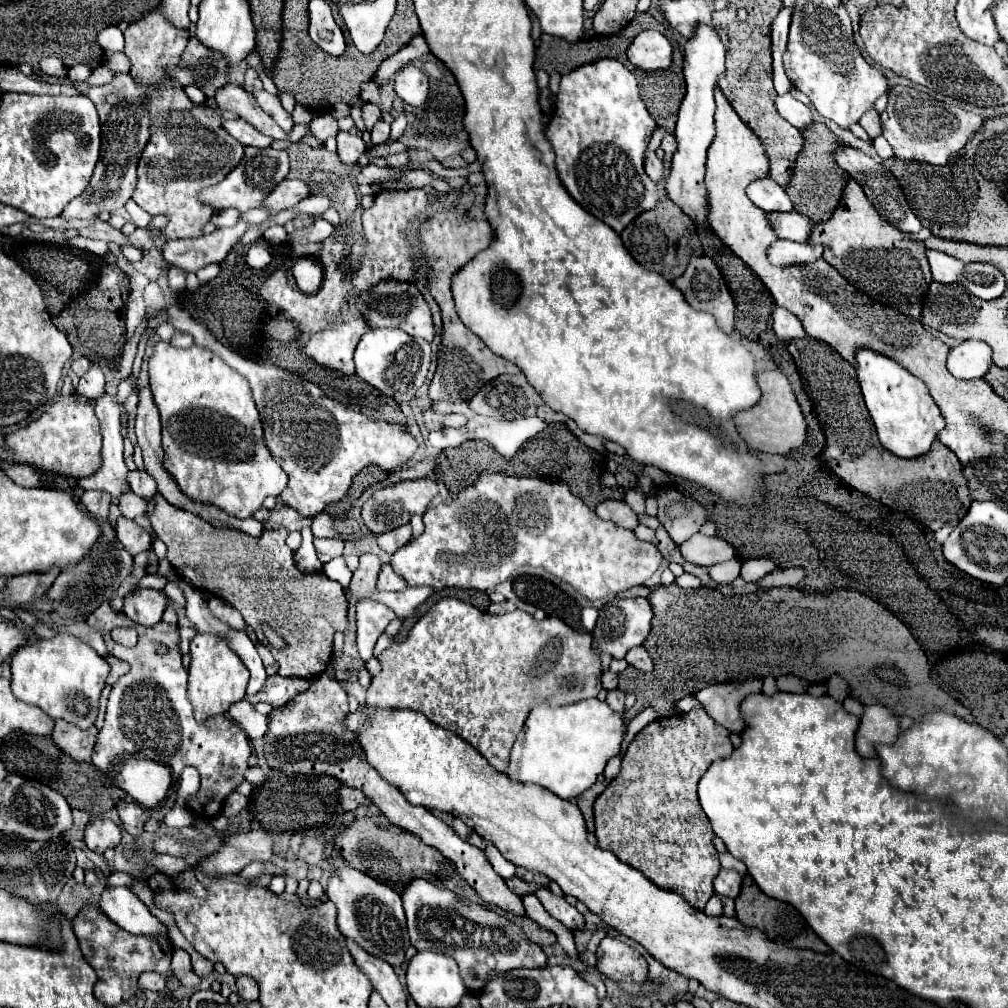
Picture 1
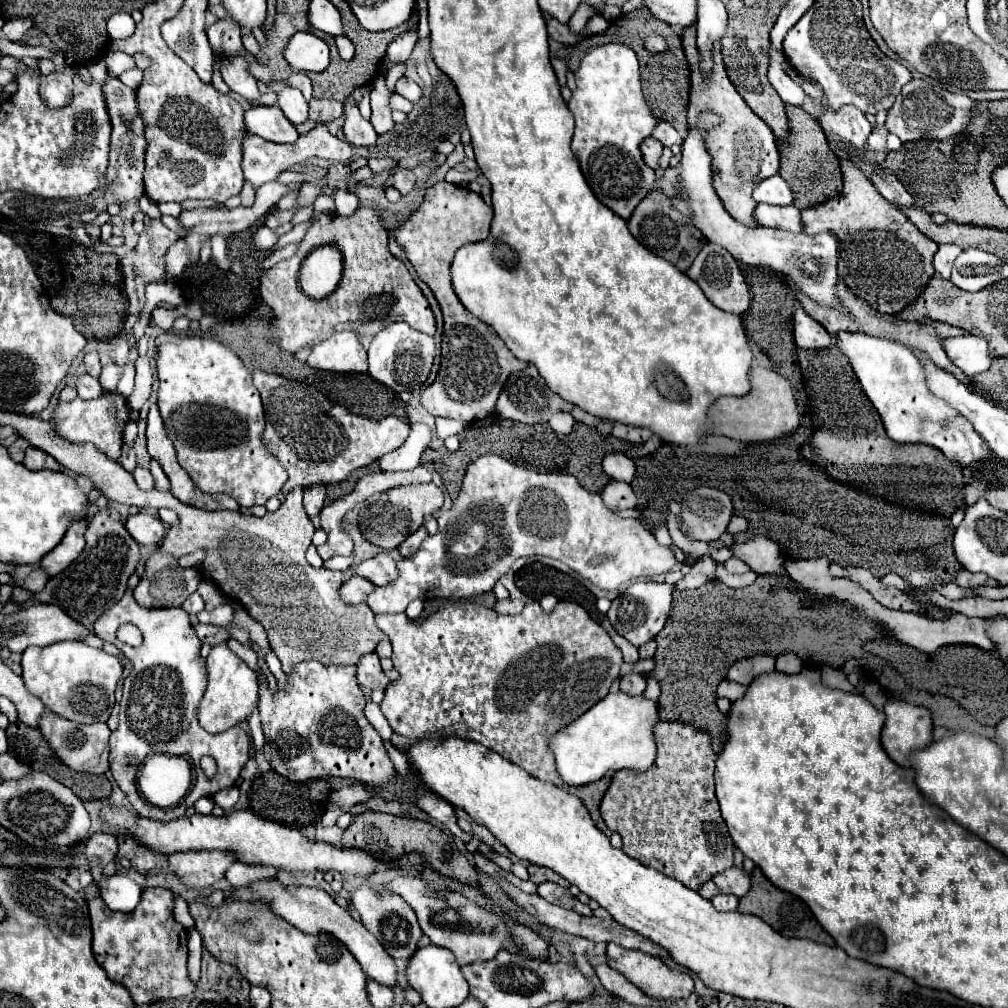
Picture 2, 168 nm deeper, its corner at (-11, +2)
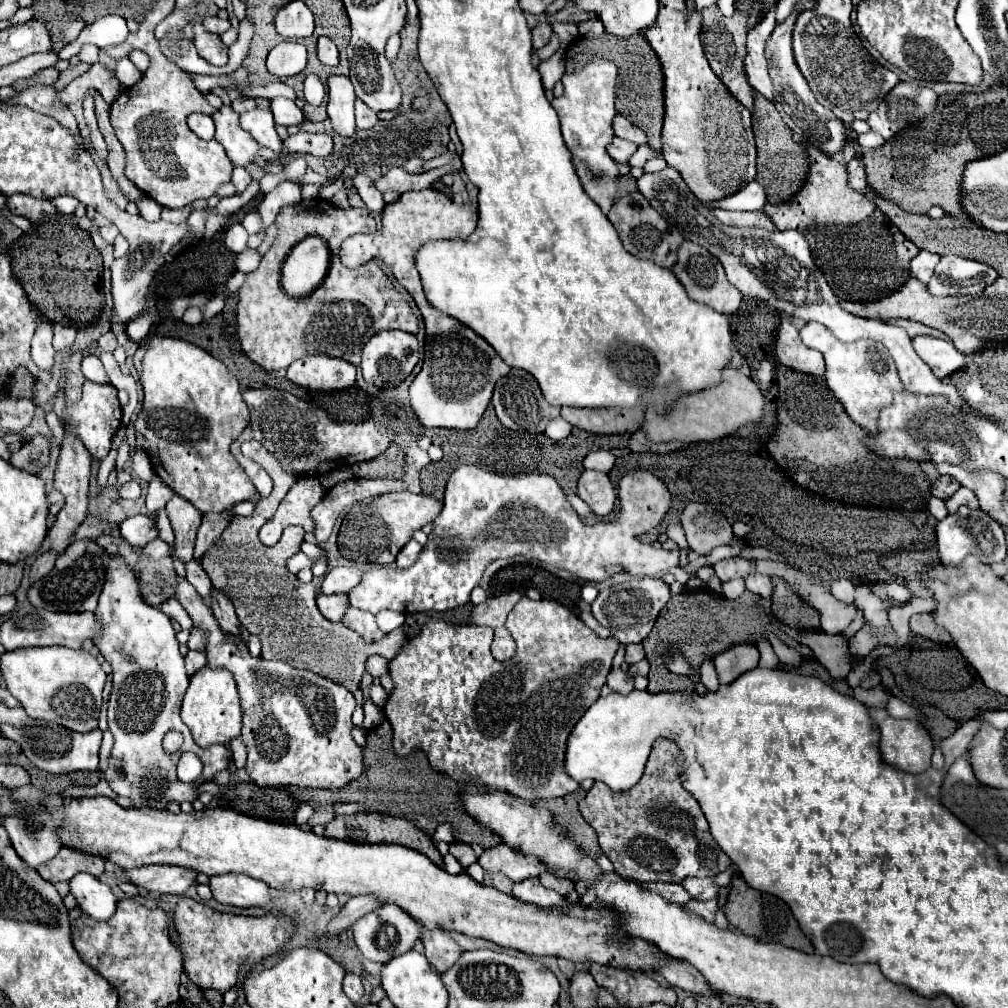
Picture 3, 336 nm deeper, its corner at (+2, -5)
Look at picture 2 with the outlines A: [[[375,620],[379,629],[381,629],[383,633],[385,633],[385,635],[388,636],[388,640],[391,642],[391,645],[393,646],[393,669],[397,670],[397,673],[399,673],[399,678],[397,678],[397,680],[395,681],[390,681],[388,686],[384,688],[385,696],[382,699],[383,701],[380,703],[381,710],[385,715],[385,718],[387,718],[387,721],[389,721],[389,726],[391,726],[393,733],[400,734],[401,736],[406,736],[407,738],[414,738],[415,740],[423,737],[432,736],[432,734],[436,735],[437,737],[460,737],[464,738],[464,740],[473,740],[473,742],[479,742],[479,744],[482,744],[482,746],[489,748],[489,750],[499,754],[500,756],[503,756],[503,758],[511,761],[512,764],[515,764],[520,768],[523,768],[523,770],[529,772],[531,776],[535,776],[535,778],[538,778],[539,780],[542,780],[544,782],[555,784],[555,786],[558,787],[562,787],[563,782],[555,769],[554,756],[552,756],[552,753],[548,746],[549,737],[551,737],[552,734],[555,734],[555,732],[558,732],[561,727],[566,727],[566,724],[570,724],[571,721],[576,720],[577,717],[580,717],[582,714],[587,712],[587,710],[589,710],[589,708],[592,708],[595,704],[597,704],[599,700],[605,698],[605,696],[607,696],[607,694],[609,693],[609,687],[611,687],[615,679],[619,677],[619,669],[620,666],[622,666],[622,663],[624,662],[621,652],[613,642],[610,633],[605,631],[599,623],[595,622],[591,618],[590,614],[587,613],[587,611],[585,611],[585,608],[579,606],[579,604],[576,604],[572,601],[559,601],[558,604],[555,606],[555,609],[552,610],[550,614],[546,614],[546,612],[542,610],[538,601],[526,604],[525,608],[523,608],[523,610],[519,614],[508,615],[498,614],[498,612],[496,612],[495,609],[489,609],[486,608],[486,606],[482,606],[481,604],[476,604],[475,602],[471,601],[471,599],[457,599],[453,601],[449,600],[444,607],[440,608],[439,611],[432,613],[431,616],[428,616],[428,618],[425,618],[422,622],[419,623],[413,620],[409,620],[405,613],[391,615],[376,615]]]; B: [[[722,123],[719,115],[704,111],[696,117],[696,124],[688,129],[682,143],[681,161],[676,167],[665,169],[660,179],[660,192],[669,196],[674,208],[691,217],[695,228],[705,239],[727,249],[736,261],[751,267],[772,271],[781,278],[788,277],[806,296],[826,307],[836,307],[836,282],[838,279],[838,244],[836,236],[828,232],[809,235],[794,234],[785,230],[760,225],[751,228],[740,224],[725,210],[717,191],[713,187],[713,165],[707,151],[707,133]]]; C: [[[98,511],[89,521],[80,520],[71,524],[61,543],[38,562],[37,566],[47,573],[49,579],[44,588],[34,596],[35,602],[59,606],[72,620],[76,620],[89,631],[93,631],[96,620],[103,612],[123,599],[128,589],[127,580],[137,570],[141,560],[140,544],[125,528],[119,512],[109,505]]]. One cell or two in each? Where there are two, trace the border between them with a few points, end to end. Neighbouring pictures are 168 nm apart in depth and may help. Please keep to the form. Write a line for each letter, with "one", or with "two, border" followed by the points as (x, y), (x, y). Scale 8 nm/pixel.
A: one
B: one
C: two, border (88, 521), (83, 534), (85, 540), (84, 548), (69, 565), (49, 578)

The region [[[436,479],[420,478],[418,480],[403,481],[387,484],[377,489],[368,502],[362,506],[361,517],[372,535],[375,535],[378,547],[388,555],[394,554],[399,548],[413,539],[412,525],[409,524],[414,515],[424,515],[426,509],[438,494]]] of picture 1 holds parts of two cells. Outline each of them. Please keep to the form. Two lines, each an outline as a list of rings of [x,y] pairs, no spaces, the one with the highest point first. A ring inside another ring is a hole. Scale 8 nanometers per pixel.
[[[432,478],[387,484],[381,489],[377,489],[368,502],[362,506],[363,523],[372,535],[384,534],[384,532],[395,530],[399,526],[405,526],[414,515],[424,515],[425,510],[432,505],[431,502],[438,491],[436,479]]]
[[[408,523],[405,526],[399,526],[398,528],[395,528],[395,530],[375,535],[375,538],[378,547],[382,548],[388,555],[392,555],[413,539],[412,525]]]

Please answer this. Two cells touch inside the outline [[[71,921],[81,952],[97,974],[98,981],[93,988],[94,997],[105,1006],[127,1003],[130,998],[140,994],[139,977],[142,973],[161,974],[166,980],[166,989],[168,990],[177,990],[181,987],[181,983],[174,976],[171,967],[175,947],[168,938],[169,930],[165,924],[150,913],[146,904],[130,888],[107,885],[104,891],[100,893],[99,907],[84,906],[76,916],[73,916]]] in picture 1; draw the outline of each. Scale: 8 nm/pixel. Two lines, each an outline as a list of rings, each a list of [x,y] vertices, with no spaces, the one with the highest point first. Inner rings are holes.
[[[106,886],[100,893],[99,909],[120,929],[132,935],[168,937],[169,930],[126,886]]]
[[[90,905],[84,906],[71,921],[81,952],[97,974],[94,997],[105,1006],[127,1003],[130,998],[140,994],[139,977],[142,973],[161,974],[166,980],[168,990],[181,987],[172,971],[171,960],[175,947],[168,937],[129,934],[113,924],[99,907]]]

